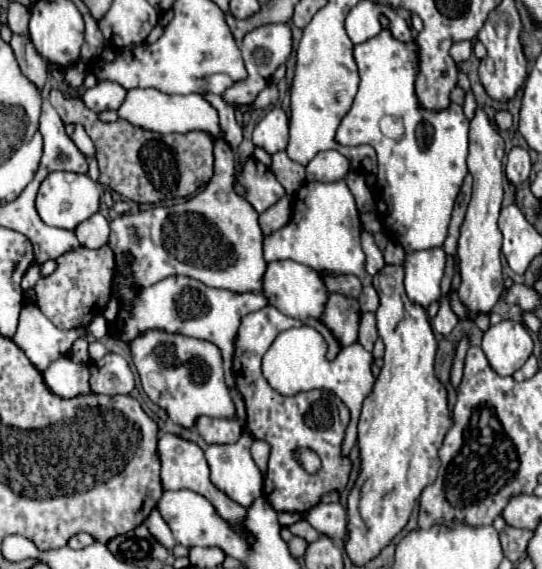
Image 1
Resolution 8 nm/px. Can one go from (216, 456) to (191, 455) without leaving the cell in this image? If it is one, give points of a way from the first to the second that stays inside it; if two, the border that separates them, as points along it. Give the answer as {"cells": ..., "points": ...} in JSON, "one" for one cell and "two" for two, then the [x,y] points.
{"cells":"two","points":[[204,450],[204,456],[210,471],[210,480],[213,482],[213,485],[219,491],[225,493],[229,499],[247,508]]}

